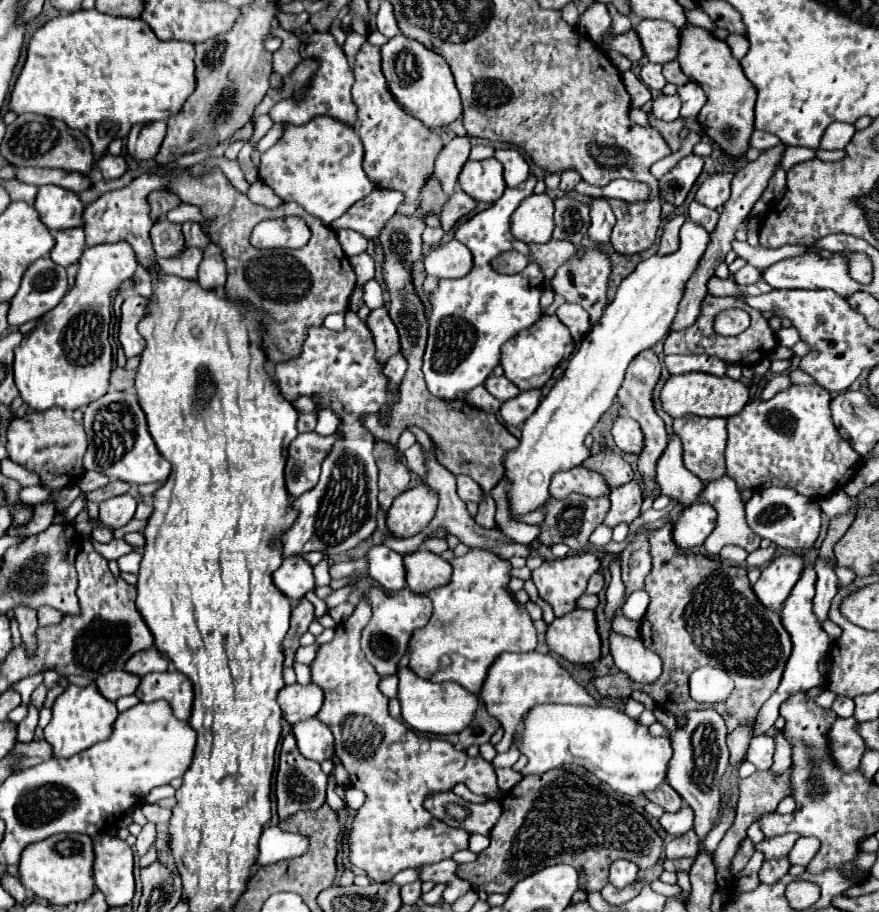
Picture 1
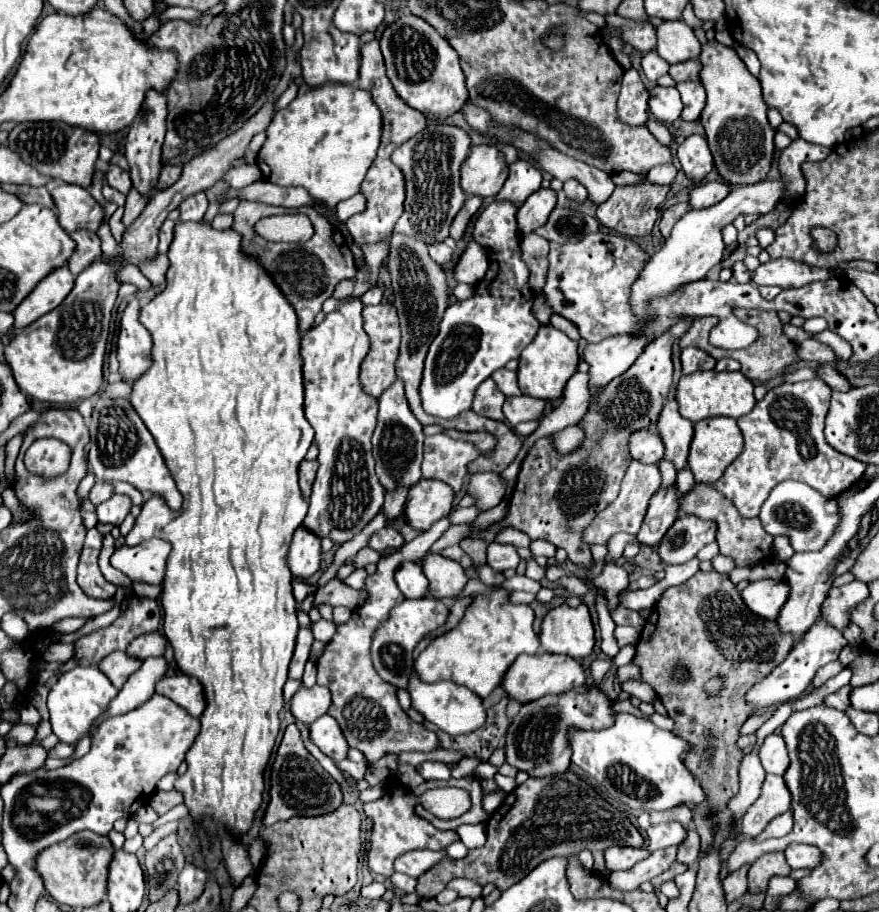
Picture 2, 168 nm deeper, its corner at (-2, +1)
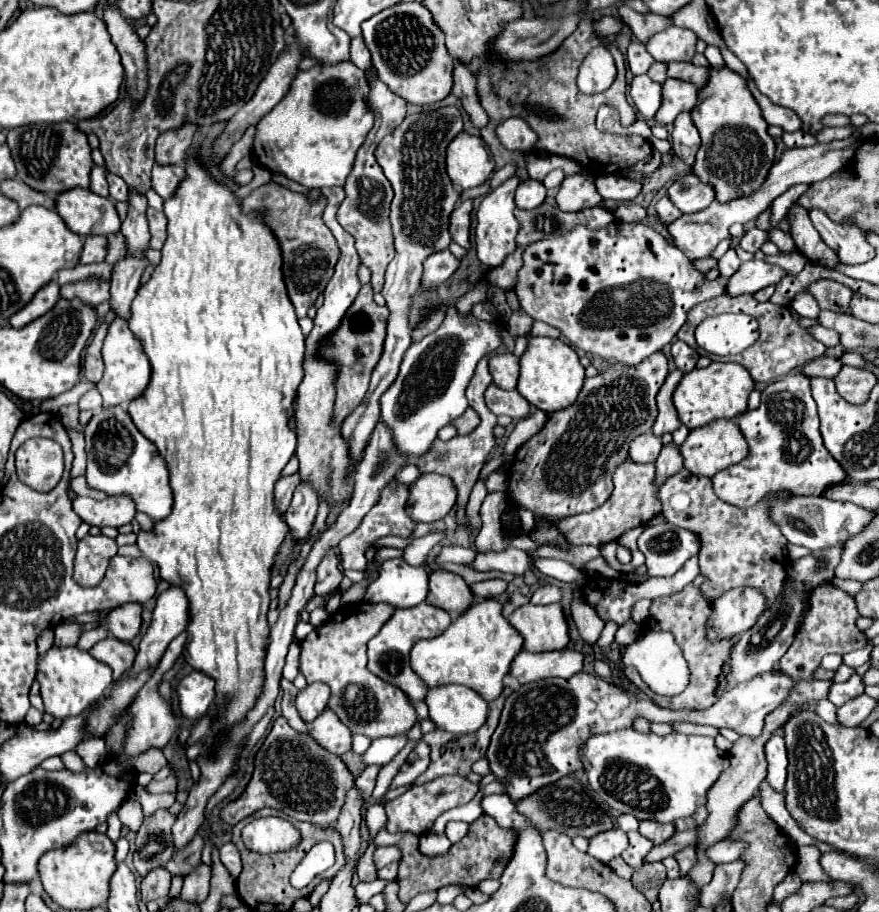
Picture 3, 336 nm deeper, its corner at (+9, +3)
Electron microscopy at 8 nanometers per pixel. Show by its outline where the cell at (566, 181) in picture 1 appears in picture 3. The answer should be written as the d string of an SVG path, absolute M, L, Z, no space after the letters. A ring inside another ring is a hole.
M589 174L567 176L559 188L557 204L563 212L579 212L601 204L601 194L595 188L595 180Z

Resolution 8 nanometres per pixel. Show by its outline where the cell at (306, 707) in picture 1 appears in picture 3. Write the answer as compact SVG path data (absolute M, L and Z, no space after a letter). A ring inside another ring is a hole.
M321 682L309 684L305 690L299 692L299 696L297 696L297 710L299 710L301 718L307 724L311 720L315 720L325 710L325 706L329 702L329 694L331 694L331 690L327 688L327 684L321 684Z

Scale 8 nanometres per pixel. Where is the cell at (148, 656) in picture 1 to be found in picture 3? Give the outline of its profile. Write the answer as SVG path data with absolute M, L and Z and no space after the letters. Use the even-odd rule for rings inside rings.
M139 602L121 604L105 614L105 624L109 626L115 638L131 642L139 634L139 628L141 628L141 610L143 606Z

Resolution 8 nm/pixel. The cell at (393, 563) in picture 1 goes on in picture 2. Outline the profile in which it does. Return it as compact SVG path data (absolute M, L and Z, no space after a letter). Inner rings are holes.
M404 562L396 568L394 580L404 594L404 598L422 598L428 592L426 576L422 574L422 568L414 562Z

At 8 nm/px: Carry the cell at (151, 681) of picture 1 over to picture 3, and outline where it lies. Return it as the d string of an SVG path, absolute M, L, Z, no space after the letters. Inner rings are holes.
M191 672L179 682L175 692L179 696L183 716L189 720L199 720L203 714L207 714L215 700L215 680L203 672Z

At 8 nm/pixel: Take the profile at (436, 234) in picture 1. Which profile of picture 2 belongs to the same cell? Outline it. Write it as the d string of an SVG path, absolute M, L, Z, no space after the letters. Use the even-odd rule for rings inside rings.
M434 242L434 244L428 244L428 252L430 252L430 258L438 264L444 264L450 260L452 256L452 250L444 244L444 242Z

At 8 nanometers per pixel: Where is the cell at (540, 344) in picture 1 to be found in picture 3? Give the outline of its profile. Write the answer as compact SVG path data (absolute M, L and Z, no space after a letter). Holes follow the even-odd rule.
M529 338L529 348L521 356L521 374L517 390L545 414L569 408L583 386L585 368L579 362L577 352L559 338Z

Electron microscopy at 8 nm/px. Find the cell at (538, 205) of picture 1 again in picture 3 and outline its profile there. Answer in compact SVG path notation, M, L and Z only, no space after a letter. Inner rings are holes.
M527 178L527 180L521 182L519 188L517 188L515 204L517 204L517 208L523 208L523 210L537 208L539 204L543 204L543 200L545 200L545 192L547 192L547 188L543 186L543 182Z

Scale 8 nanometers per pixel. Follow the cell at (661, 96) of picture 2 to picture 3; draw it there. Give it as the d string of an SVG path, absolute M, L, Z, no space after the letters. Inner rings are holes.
M647 74L643 76L635 76L631 80L631 90L629 90L635 106L637 106L637 112L645 118L645 120L651 120L661 104L661 84L653 82Z

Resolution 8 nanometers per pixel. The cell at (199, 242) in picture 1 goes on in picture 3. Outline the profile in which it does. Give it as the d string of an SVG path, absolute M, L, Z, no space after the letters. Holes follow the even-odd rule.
M157 164L153 166L153 190L163 198L169 200L175 188L181 184L185 176L185 168L181 164Z

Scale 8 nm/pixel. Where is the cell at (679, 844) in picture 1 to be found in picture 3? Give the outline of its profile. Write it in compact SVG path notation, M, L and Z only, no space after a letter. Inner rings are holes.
M685 848L683 852L677 852L675 858L677 858L677 862L679 862L679 872L681 872L681 876L687 876L687 872L695 866L697 850L695 850L695 848Z

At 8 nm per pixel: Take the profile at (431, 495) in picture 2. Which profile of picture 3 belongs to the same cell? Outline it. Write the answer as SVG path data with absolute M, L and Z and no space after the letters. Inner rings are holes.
M423 474L411 484L409 516L417 522L437 522L449 514L457 502L457 490L449 476Z

